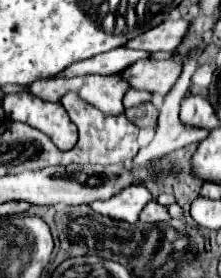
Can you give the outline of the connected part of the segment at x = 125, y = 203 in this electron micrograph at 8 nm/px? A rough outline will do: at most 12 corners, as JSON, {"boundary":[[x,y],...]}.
{"boundary":[[129,186],[105,202],[93,202],[97,214],[137,222],[153,196],[145,186]]}

